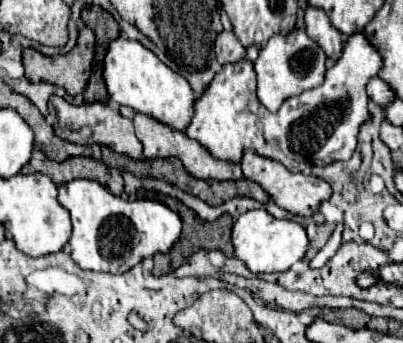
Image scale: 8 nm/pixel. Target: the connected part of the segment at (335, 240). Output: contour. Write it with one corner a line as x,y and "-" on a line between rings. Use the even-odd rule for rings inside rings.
338,223
324,248
322,248
322,250
320,250
309,262
310,268
321,268
332,256
334,256
341,244
343,230
343,223

